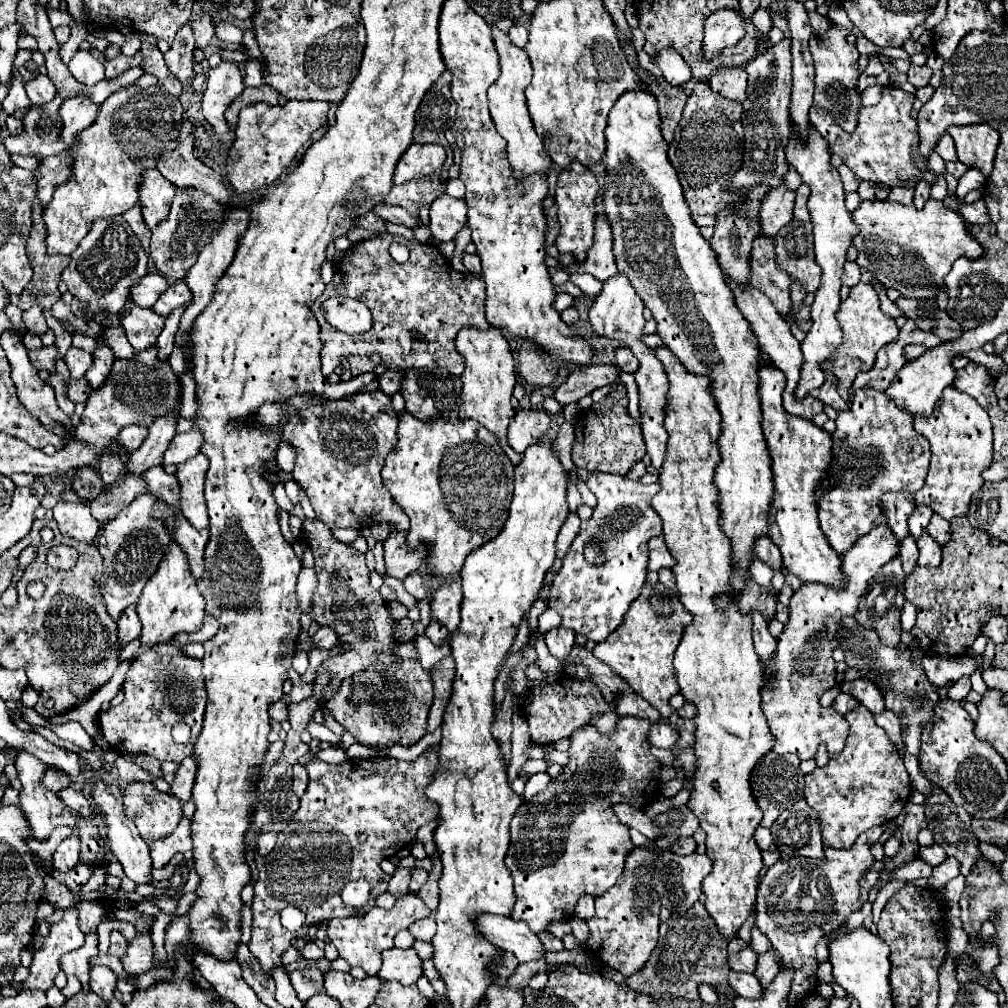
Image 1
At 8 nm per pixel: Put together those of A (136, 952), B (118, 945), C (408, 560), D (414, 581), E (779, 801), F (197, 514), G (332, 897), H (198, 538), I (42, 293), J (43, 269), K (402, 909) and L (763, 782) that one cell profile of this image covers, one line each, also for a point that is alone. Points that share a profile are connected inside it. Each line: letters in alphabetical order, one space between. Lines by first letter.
A
B
C
D
E L
F
G
H
I J
K

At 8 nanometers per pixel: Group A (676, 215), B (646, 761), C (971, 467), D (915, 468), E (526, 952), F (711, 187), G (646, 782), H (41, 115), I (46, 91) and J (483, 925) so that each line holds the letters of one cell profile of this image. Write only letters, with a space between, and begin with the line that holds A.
A
B G
C
D
E J
F
H
I

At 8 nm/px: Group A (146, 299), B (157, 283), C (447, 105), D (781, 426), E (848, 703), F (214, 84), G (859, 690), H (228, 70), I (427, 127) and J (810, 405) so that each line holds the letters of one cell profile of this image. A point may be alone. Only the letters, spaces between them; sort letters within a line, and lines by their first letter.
A B
C I
D
E
F H
G
J

